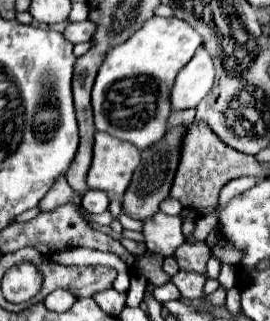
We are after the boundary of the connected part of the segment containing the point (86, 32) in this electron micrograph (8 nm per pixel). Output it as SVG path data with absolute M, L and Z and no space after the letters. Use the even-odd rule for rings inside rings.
M81 21L81 23L69 23L67 29L63 31L63 37L69 41L69 43L83 43L83 41L89 41L91 35L95 31L95 25L93 21Z

